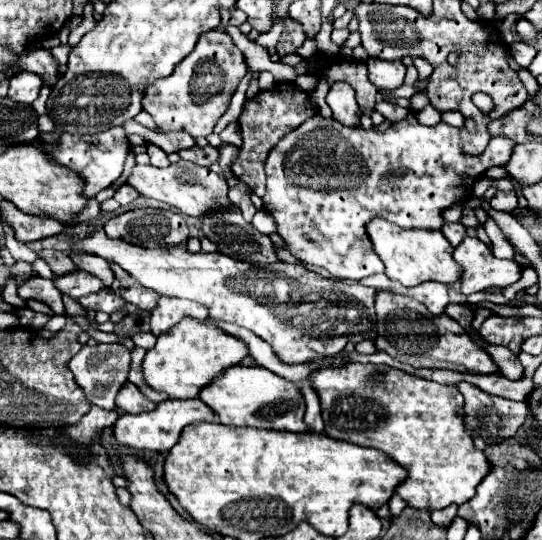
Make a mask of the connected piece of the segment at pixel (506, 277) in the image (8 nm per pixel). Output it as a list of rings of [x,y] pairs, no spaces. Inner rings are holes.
[[[466,236],[456,248],[454,248],[454,260],[462,266],[462,294],[480,292],[490,286],[510,286],[514,284],[522,270],[512,260],[498,260],[492,256],[488,246],[478,240]]]

